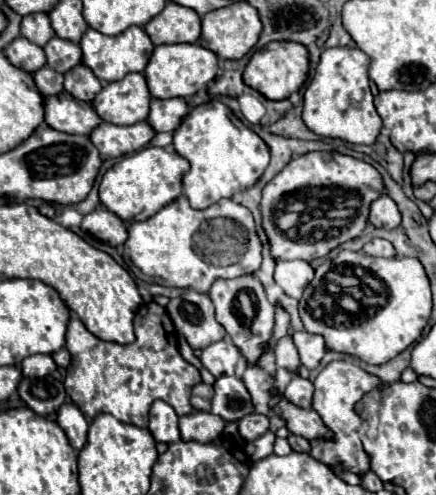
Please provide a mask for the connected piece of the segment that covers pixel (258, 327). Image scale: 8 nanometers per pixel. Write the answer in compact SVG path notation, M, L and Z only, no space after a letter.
M241 275L235 279L215 279L209 289L209 297L215 305L217 321L225 327L225 331L229 333L233 343L241 349L245 359L249 363L255 363L263 353L265 341L273 333L273 315L275 315L275 307L267 301L261 281L255 275Z

